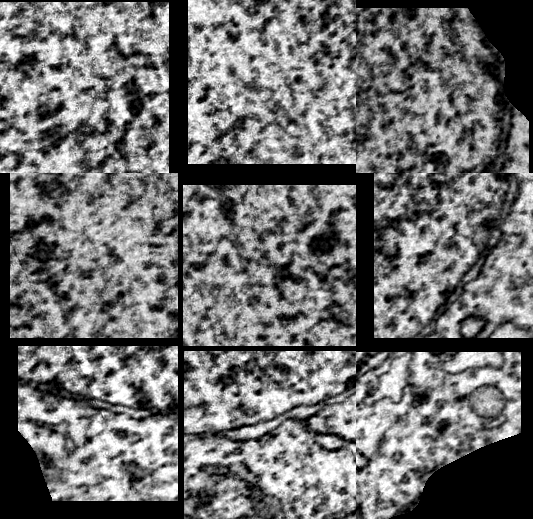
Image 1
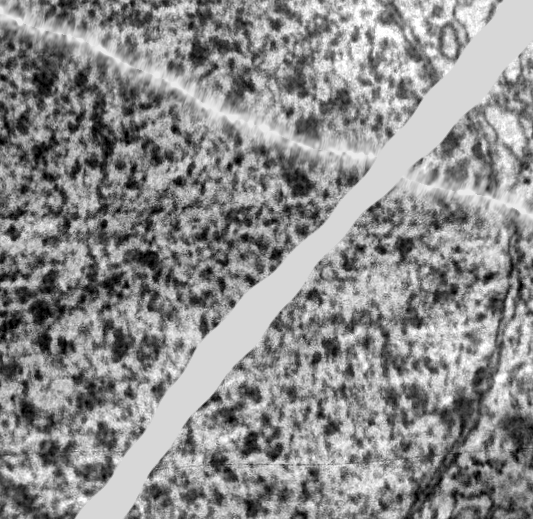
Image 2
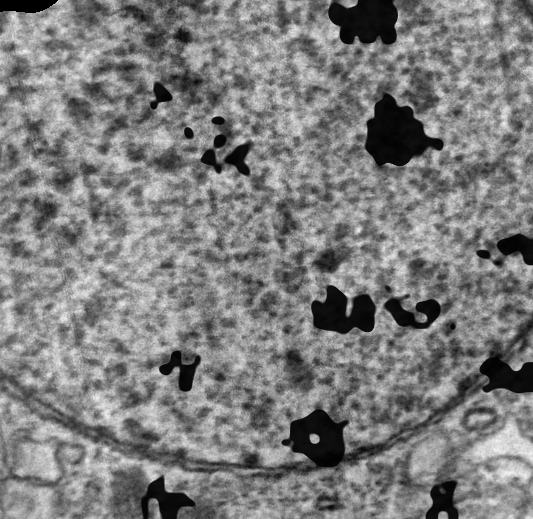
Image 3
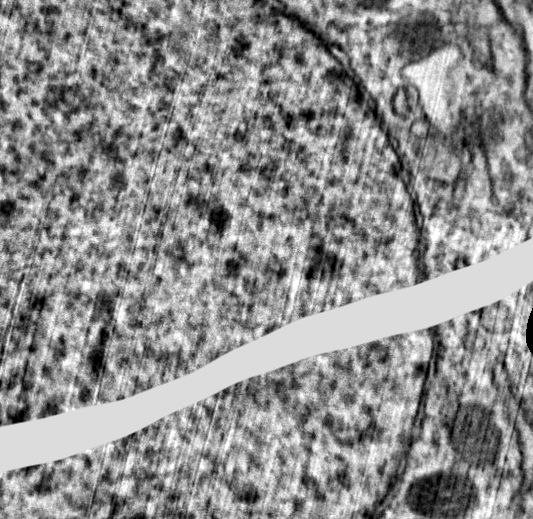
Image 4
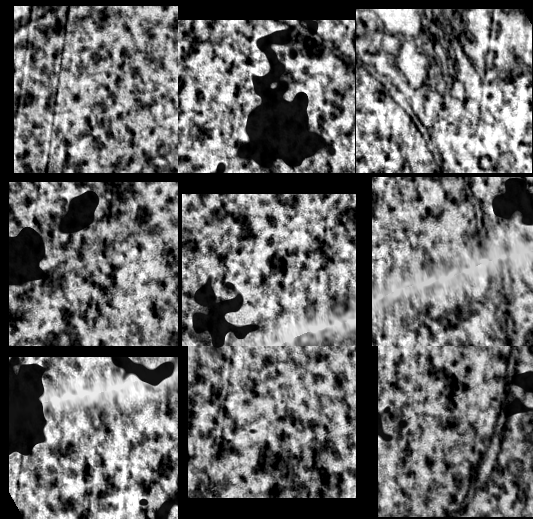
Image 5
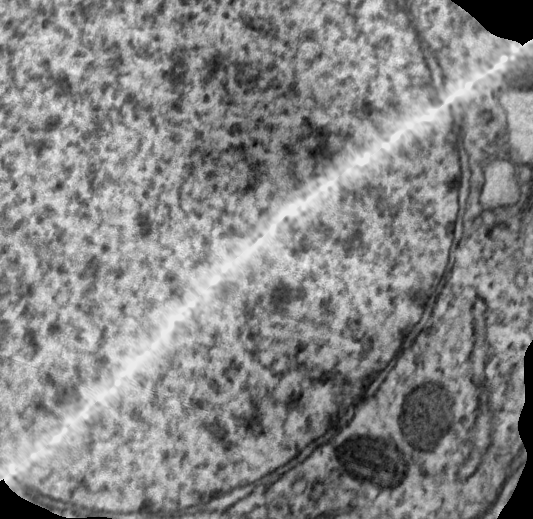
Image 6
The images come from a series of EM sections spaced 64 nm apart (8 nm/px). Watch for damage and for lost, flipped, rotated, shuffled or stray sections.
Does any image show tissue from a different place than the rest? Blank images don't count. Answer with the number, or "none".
none

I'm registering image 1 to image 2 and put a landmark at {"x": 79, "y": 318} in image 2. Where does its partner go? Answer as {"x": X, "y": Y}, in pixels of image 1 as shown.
{"x": 55, "y": 64}

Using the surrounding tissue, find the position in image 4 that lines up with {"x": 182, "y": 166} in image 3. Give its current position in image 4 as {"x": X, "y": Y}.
{"x": 103, "y": 348}

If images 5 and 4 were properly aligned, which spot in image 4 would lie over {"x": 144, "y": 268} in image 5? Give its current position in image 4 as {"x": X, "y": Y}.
{"x": 99, "y": 232}

